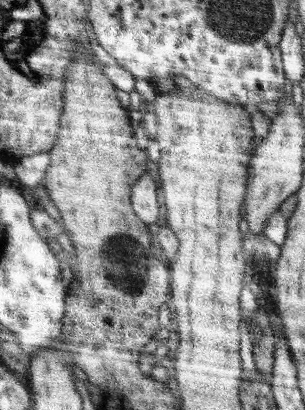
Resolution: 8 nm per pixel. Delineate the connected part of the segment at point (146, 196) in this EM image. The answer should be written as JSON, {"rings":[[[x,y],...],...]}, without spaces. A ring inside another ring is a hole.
{"rings":[[[145,174],[134,184],[133,210],[147,225],[162,223],[162,210],[157,192],[156,183],[149,174]]]}

